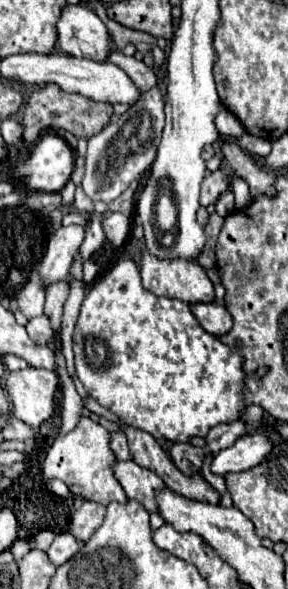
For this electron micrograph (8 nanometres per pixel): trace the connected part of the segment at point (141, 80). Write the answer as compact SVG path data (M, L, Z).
M113 50L113 52L109 52L107 60L125 71L131 80L137 84L137 88L141 92L147 92L149 88L153 88L157 84L157 78L155 78L153 70L147 68L143 62L135 60L135 57L128 57L120 51Z

